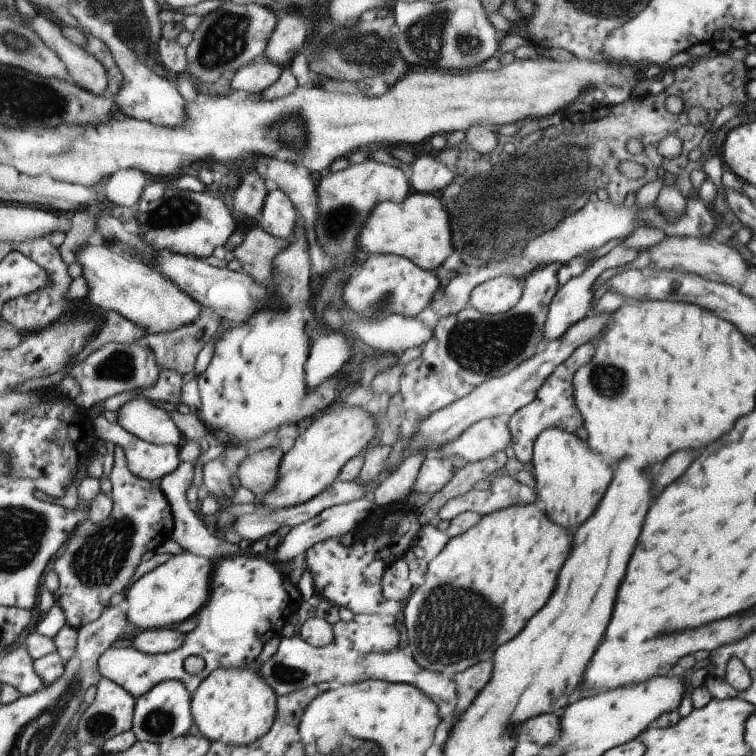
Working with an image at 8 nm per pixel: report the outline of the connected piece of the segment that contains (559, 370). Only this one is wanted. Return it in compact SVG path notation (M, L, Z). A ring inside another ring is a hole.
M593 341L578 346L562 363L558 363L554 372L544 380L544 384L538 389L536 398L507 418L508 428L512 432L511 447L517 458L532 458L536 438L547 428L558 427L575 434L579 427L584 426L582 414L576 406L572 380L574 380L576 370L586 366L594 358L594 354L596 354L596 348Z

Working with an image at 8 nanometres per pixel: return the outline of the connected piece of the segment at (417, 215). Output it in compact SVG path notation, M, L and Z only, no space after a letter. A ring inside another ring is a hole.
M414 192L402 202L380 202L368 216L358 234L358 250L366 254L396 254L408 258L420 268L432 271L454 254L450 218L446 212L446 200L441 193Z

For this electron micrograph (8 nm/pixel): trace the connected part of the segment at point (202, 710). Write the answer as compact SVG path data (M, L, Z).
M218 668L210 673L191 693L192 720L204 738L225 746L252 744L270 730L277 709L276 692L256 669Z

